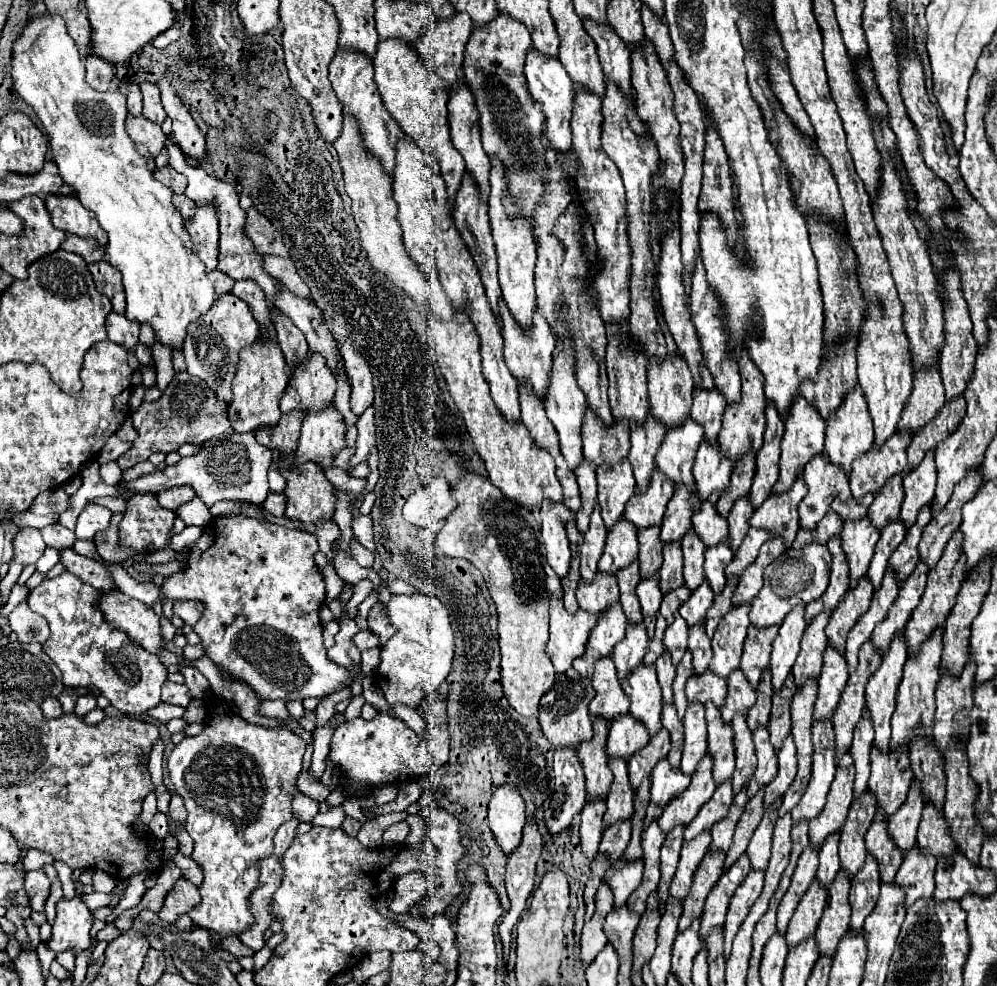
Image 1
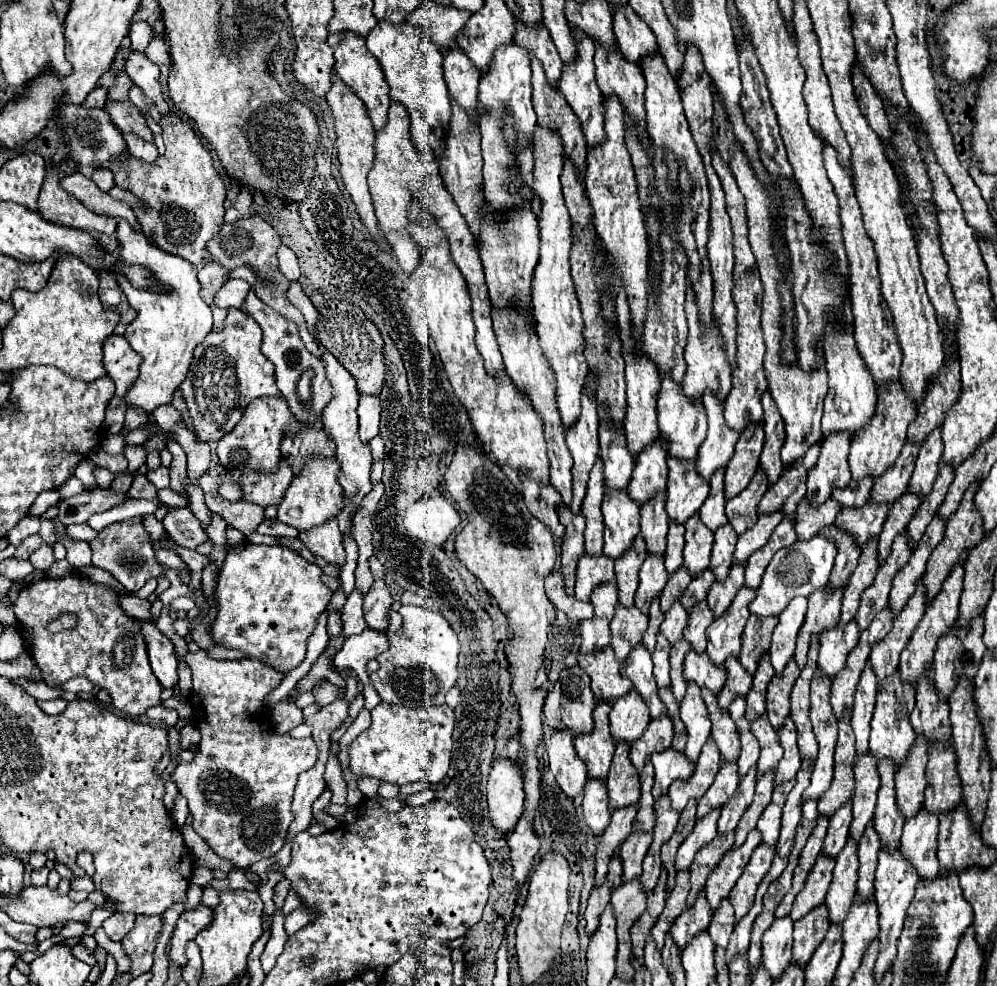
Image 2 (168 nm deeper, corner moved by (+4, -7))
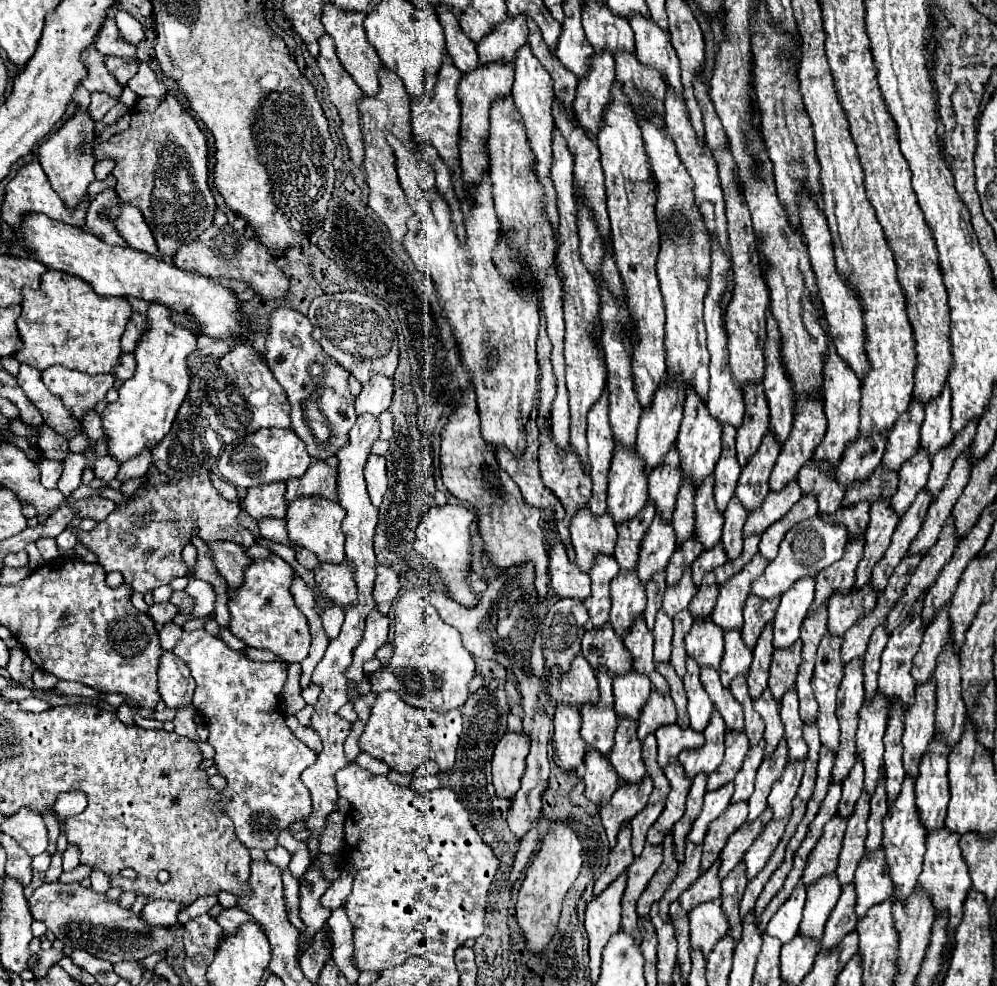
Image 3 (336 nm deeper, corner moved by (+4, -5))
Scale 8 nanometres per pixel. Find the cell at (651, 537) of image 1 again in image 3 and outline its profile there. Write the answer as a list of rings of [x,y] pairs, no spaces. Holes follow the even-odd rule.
[[[673,444],[671,450],[665,454],[665,460],[649,474],[649,500],[657,506],[657,512],[661,512],[665,520],[671,520],[671,514],[675,510],[681,476],[683,474],[679,472],[679,452]]]

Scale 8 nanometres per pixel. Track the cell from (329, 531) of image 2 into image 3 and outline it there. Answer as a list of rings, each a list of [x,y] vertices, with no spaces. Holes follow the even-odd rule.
[[[347,560],[341,564],[321,564],[315,570],[315,584],[321,594],[321,600],[333,602],[333,606],[341,608],[355,604],[357,586]]]

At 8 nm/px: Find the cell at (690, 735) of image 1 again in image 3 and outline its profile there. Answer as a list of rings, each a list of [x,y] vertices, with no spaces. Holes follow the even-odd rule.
[[[687,658],[687,674],[683,676],[687,698],[689,698],[689,718],[691,718],[691,728],[693,730],[705,730],[709,724],[711,712],[713,712],[713,702],[703,690],[703,684],[699,680],[699,664],[693,658]]]

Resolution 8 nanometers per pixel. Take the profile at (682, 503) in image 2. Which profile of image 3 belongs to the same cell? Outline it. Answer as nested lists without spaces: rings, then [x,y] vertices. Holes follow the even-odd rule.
[[[687,392],[687,398],[685,398],[683,420],[681,420],[681,428],[679,428],[679,436],[677,436],[675,444],[681,454],[683,474],[689,474],[691,480],[695,482],[695,486],[699,486],[699,482],[715,470],[715,462],[719,460],[721,426],[719,426],[719,422],[715,422],[715,418],[711,418],[711,414],[707,414],[705,402],[699,402],[699,398],[695,398],[695,394],[691,394],[691,392]]]

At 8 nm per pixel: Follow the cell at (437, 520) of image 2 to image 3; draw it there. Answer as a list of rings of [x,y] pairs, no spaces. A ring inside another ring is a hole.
[[[431,506],[417,528],[415,550],[425,556],[439,572],[443,584],[447,586],[449,598],[465,608],[477,604],[477,594],[471,590],[467,576],[471,570],[471,524],[475,522],[475,510],[465,506]]]

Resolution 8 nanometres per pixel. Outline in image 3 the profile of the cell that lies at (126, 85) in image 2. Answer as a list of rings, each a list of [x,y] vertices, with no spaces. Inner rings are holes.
[[[109,56],[109,58],[105,60],[105,64],[107,64],[107,68],[109,68],[109,74],[111,74],[121,86],[127,86],[129,78],[137,72],[137,58],[135,58],[135,62],[127,62],[127,60],[123,60],[123,58],[113,58],[113,56]]]

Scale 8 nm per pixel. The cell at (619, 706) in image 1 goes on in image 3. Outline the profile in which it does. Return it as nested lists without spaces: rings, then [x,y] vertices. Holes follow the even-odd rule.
[[[611,622],[601,628],[587,628],[581,640],[581,654],[589,660],[589,664],[599,670],[601,666],[609,668],[611,676],[625,674],[633,668],[631,652],[623,646],[623,638],[611,630]]]

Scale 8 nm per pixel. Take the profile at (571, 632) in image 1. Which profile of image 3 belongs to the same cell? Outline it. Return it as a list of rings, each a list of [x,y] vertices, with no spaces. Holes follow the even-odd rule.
[[[553,522],[545,524],[545,530],[549,532],[549,576],[551,576],[551,586],[559,598],[575,598],[575,600],[585,600],[591,596],[589,588],[589,574],[583,574],[575,562],[567,558],[565,546],[559,538],[557,528]]]

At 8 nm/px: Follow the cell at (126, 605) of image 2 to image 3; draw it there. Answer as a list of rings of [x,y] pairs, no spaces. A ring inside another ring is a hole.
[[[167,602],[167,604],[153,604],[153,606],[151,606],[149,616],[153,618],[153,622],[165,624],[165,622],[171,622],[179,612],[181,612],[181,608],[179,608],[179,606],[175,606],[175,604]]]

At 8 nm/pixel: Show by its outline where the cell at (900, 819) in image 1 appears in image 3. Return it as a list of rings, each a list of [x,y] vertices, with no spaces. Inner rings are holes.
[[[935,678],[931,682],[925,682],[923,686],[915,686],[915,702],[905,712],[905,732],[903,732],[903,766],[907,774],[917,776],[919,762],[923,752],[929,748],[929,740],[935,736]]]

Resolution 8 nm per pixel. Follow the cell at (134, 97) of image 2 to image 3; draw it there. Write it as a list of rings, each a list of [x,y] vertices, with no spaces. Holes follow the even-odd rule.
[[[139,62],[139,70],[137,74],[129,80],[127,84],[137,96],[155,96],[155,98],[163,98],[167,88],[165,84],[157,78],[157,74],[151,70],[151,66],[147,62]]]

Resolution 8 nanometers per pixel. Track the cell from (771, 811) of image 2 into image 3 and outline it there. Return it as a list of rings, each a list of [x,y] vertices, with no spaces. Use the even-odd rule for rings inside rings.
[[[789,762],[769,794],[769,806],[773,808],[773,820],[781,820],[791,814],[791,800],[797,794],[801,778],[803,778],[803,762]]]

